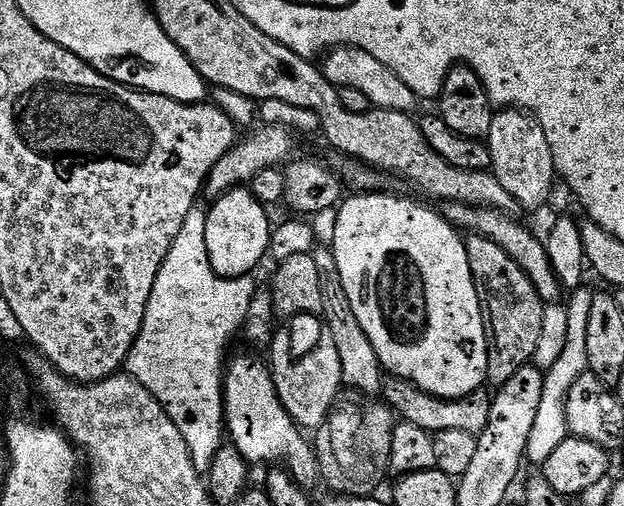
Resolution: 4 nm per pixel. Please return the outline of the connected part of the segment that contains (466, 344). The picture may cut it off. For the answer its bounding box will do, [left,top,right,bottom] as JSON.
[330,192,488,398]

